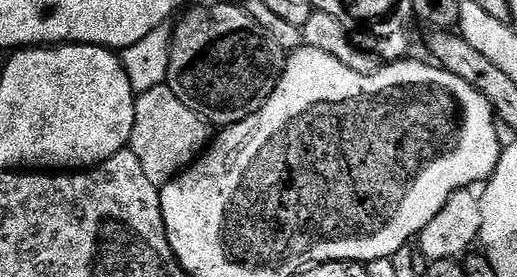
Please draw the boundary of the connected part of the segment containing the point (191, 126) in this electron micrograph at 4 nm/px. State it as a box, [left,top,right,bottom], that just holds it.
[130,83,210,186]

